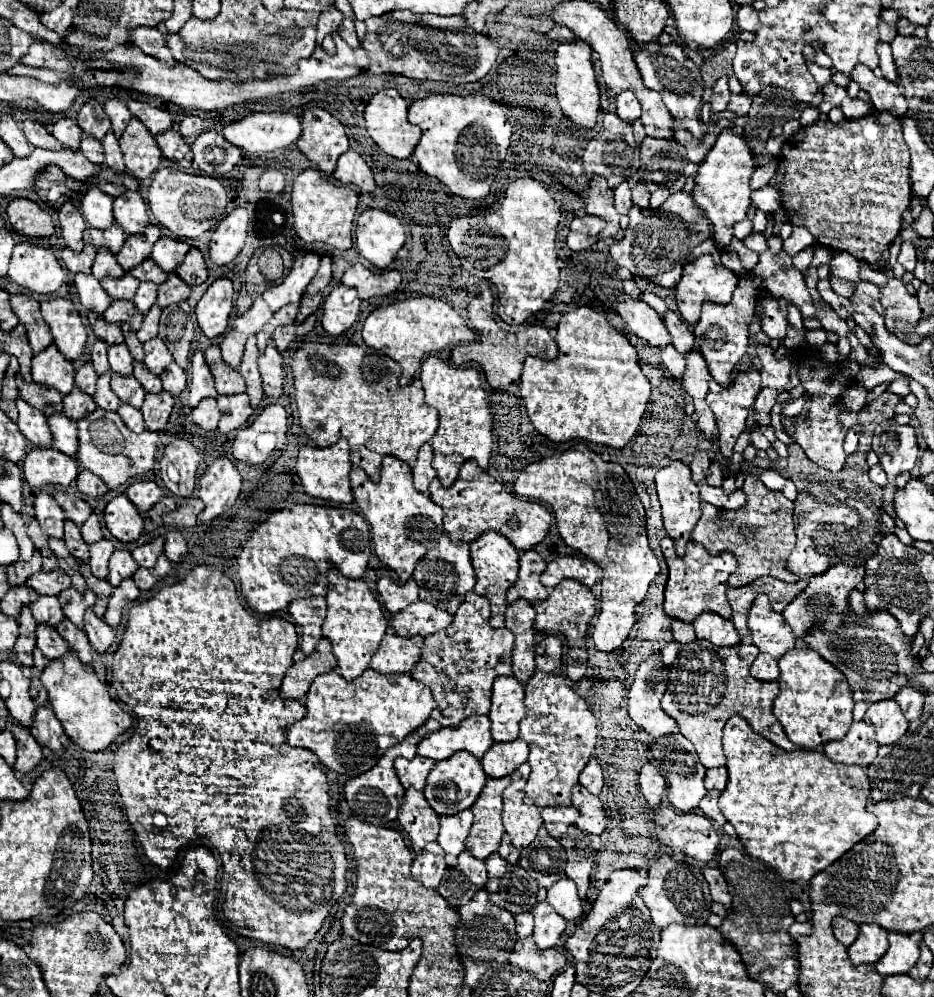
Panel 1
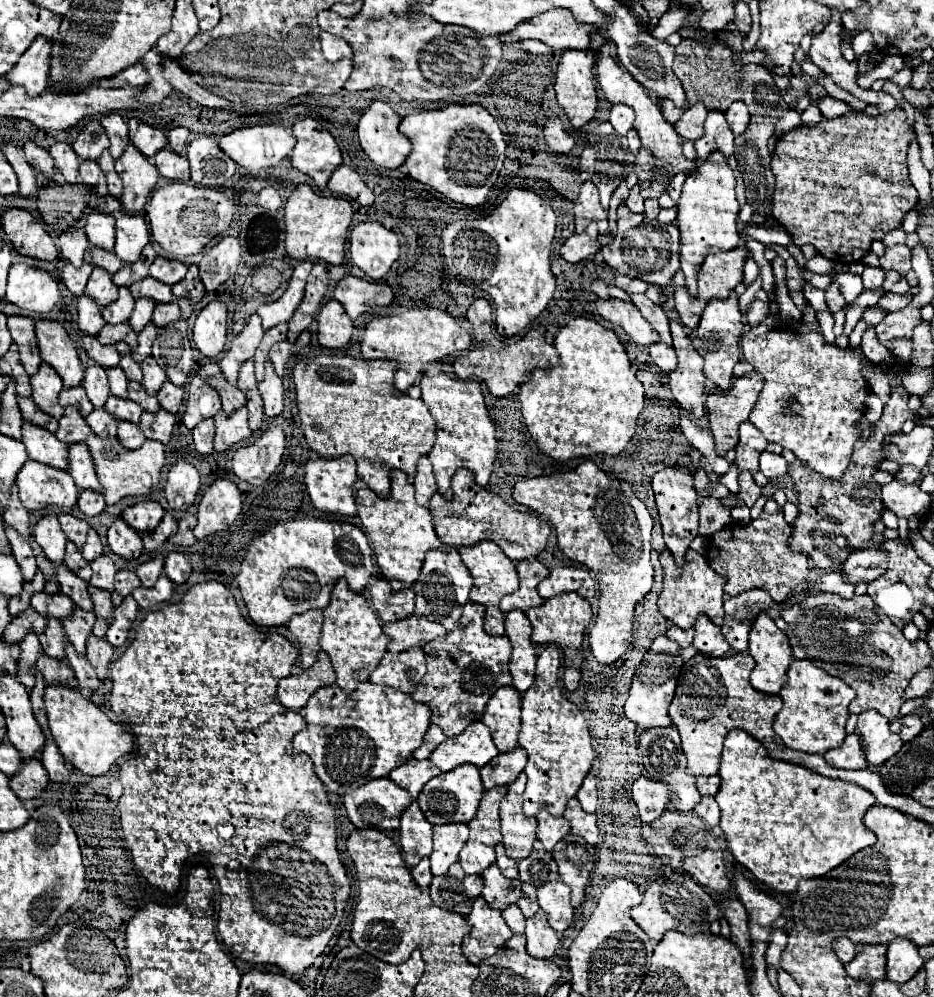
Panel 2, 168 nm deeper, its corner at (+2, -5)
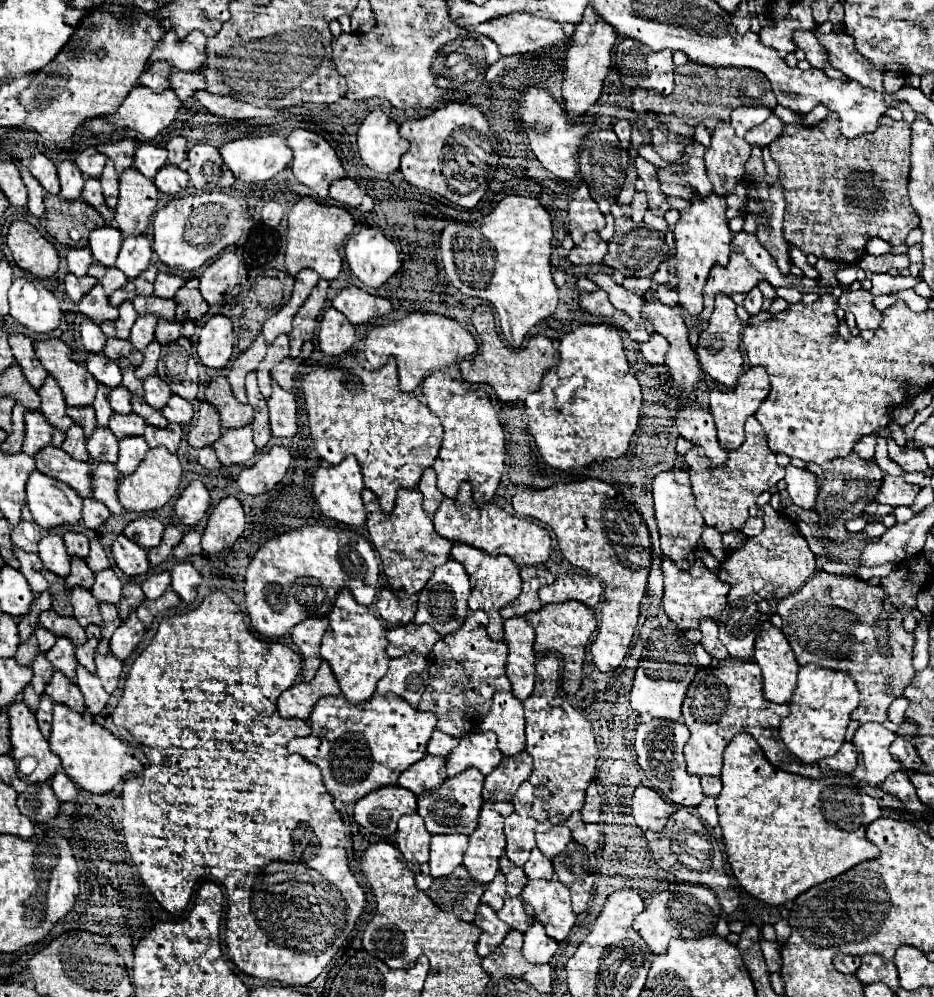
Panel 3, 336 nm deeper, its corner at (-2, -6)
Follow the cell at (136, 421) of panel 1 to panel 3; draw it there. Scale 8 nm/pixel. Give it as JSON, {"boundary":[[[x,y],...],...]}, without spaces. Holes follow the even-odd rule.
{"boundary":[[[128,436],[126,440],[120,440],[120,458],[118,458],[116,468],[122,474],[132,474],[144,460],[146,452],[148,452],[148,444],[142,436],[138,436],[138,438]]]}

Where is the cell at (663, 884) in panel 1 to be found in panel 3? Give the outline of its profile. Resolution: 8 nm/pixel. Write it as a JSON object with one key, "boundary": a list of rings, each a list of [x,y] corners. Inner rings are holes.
{"boundary":[[[676,884],[676,888],[664,890],[656,894],[642,914],[634,920],[634,930],[644,938],[648,944],[648,950],[652,954],[664,954],[668,948],[668,942],[672,938],[684,938],[684,940],[698,940],[704,936],[712,936],[714,928],[720,920],[720,904],[714,892],[702,886],[690,886],[690,884]]]}

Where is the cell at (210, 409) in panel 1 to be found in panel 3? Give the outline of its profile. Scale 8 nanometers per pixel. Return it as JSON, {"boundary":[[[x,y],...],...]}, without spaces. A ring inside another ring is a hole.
{"boundary":[[[210,446],[210,448],[202,448],[202,450],[198,450],[198,462],[200,462],[206,470],[216,470],[216,468],[220,468],[218,458],[216,458],[212,446]]]}

